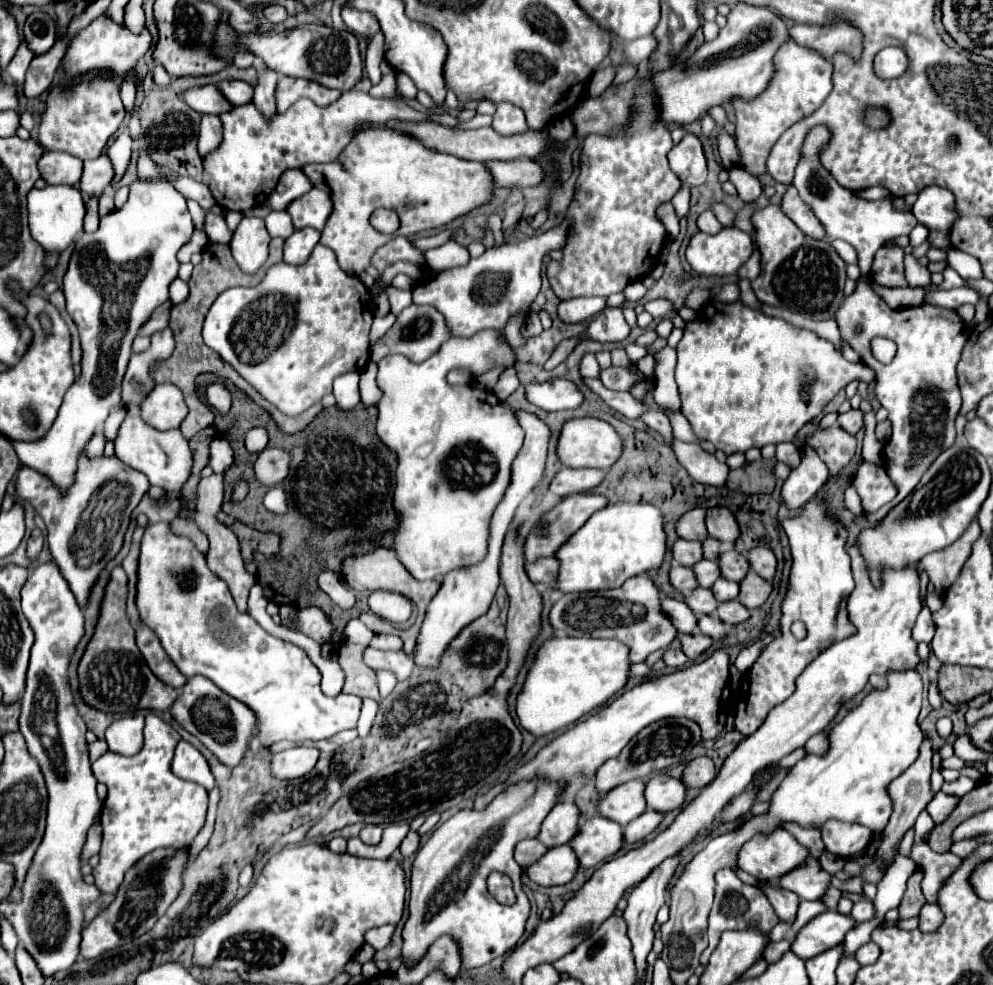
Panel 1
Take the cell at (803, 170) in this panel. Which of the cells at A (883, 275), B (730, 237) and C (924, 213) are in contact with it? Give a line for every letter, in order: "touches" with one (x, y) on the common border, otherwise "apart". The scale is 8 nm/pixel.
A: touches (873, 259)
B: apart
C: touches (913, 215)

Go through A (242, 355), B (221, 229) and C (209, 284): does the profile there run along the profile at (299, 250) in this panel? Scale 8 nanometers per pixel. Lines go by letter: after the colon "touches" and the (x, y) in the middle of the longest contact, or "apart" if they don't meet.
A: touches (302, 262)
B: apart
C: touches (282, 250)

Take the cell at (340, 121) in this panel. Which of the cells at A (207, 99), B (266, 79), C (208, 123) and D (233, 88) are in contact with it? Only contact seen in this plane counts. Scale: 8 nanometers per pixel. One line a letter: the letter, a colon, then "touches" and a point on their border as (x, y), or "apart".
A: touches (227, 111)
B: touches (262, 112)
C: touches (221, 139)
D: touches (243, 104)

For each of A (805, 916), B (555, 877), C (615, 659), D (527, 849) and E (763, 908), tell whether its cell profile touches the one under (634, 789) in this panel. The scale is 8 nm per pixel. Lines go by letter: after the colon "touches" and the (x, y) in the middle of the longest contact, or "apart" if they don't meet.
A: apart
B: apart
C: apart
D: apart
E: apart

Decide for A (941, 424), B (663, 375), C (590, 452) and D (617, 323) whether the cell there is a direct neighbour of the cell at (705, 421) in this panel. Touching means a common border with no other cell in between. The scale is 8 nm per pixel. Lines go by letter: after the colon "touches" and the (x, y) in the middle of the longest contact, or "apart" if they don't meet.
A: touches (871, 368)
B: touches (675, 379)
C: apart
D: apart

